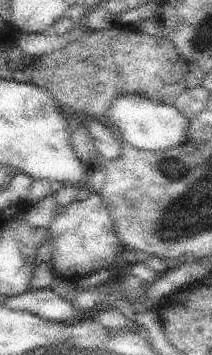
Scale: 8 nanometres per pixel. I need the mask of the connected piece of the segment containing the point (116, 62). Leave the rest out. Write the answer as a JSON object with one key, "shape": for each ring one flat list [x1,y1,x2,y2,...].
{"shape":[[120,21,112,25,112,28,101,31,86,29,78,38,63,43,60,49,29,59,28,67,29,80,49,90,62,110,68,113,82,112,86,117,104,121,111,102,120,95,140,95,172,105,186,89,185,78,188,72,187,61,166,37,145,35,137,27]]}

